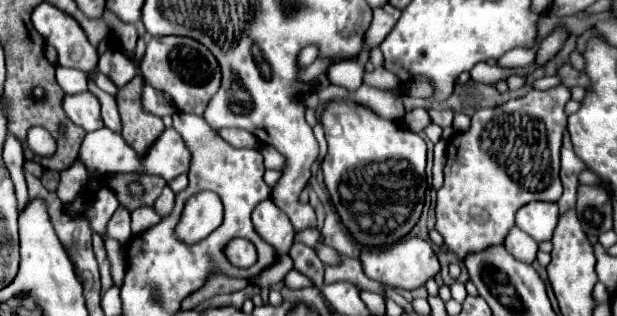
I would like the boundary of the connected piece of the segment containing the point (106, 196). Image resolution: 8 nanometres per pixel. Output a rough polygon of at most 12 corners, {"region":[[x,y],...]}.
{"region":[[108,187],[98,191],[86,211],[94,233],[106,233],[118,199]]}

